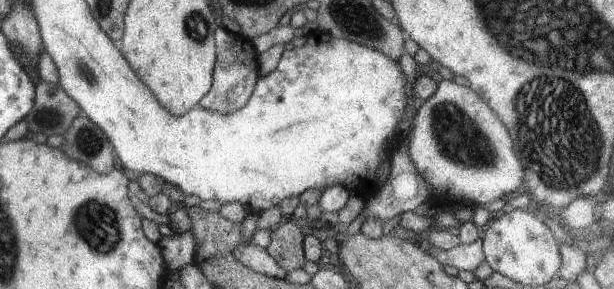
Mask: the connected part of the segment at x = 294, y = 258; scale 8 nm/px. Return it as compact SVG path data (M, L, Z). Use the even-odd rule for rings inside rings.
M284 218L271 231L270 242L265 250L286 273L303 266L302 237L300 222L293 218Z

